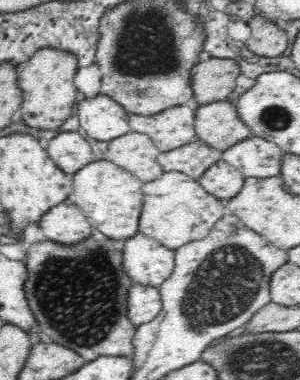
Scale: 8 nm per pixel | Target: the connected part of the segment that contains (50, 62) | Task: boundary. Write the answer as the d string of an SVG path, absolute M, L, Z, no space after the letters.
M44 47L26 59L17 79L22 89L22 115L24 123L36 129L59 129L60 125L72 115L72 107L79 94L75 86L78 71L78 58L72 52L59 48Z

